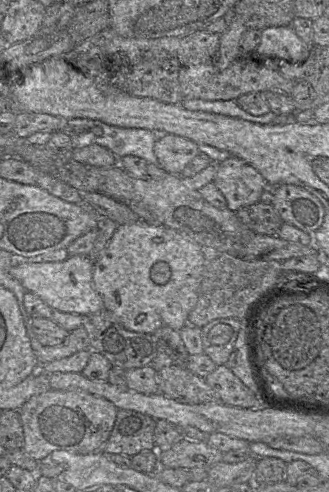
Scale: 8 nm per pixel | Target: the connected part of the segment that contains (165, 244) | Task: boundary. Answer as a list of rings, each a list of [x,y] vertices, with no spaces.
[[[139,220],[118,225],[107,246],[93,260],[93,287],[101,295],[104,309],[110,311],[125,329],[150,334],[161,327],[181,331],[197,304],[203,267],[203,248],[197,242],[159,223]]]

